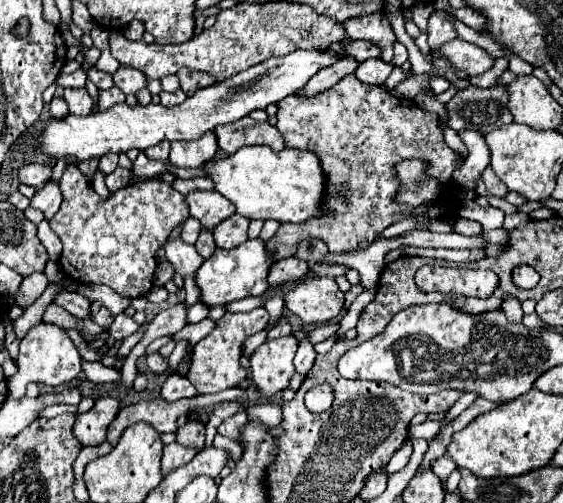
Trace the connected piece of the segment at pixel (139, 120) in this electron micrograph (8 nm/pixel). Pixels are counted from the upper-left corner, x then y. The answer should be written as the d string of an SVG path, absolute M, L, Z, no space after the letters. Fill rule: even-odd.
M344 41L334 43L324 51L300 49L288 53L286 57L270 57L264 63L258 63L230 79L204 87L202 91L196 91L184 103L174 107L164 107L154 103L150 105L120 103L106 111L98 111L84 117L72 113L64 115L62 119L50 117L36 141L36 149L50 159L76 157L78 161L90 161L90 159L100 159L106 153L126 153L130 149L144 151L146 147L152 147L164 139L168 141L198 139L200 135L212 131L218 125L238 121L256 109L266 109L268 105L282 101L286 95L300 91L312 75L316 75L324 67L334 65L342 57L346 57Z

